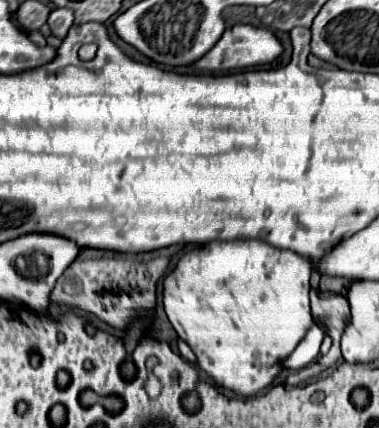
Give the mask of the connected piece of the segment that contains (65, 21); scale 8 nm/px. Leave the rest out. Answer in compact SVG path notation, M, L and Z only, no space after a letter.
M52 9L50 15L48 15L48 27L50 27L50 33L58 39L64 39L68 29L72 27L72 21L74 21L74 13L72 9Z

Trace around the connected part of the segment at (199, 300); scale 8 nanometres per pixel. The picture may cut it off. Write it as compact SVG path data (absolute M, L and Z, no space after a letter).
M212 241L208 245L204 245L202 249L194 249L186 255L182 255L182 259L178 261L176 269L164 279L164 309L166 315L172 323L172 327L176 329L178 337L184 339L190 349L196 355L196 365L220 387L234 391L240 397L252 397L256 393L260 393L262 389L266 389L284 369L284 361L288 359L288 355L296 349L296 345L302 341L302 337L306 335L310 323L312 323L312 315L310 315L310 301L308 301L308 281L310 281L310 273L312 273L312 263L292 251L282 251L276 249L272 245L266 245L262 241Z

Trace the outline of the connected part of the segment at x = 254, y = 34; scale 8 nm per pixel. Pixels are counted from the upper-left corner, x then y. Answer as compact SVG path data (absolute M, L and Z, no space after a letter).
M234 25L224 31L220 41L208 51L208 55L204 55L200 61L196 61L194 67L200 71L208 71L208 73L224 73L224 71L232 71L232 69L246 69L246 67L254 67L254 65L272 63L274 59L278 59L282 55L282 51L284 51L282 43L268 29L252 27L252 25Z

